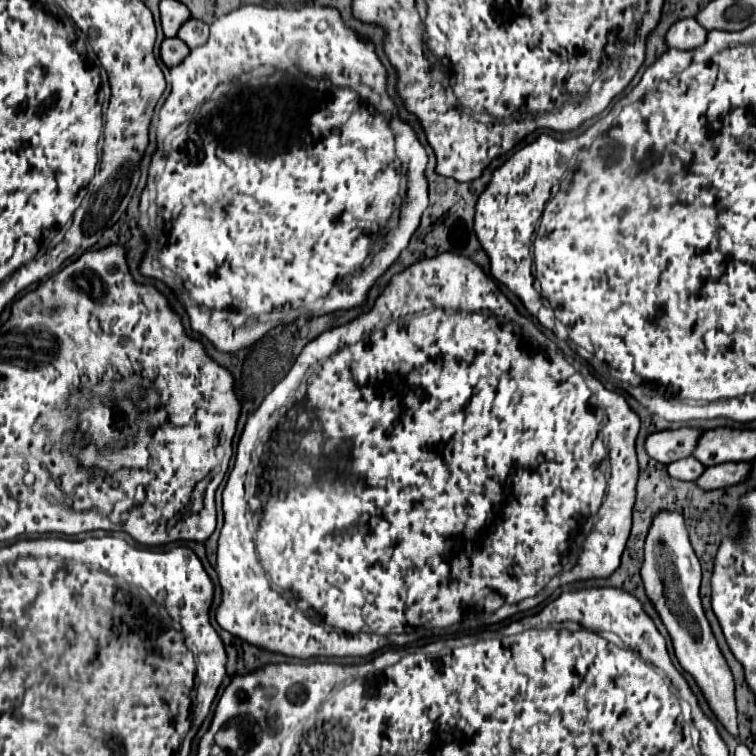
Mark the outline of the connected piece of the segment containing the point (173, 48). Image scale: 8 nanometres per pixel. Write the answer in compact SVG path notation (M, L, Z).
M166 38L160 46L160 58L168 68L180 64L180 60L188 56L188 52L190 52L190 48L178 38Z

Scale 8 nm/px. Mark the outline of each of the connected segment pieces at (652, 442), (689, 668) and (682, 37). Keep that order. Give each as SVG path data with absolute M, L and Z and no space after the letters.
M696 428L654 432L644 440L644 450L652 460L660 464L670 464L670 462L690 456L700 434L702 432Z
M664 512L658 514L656 520L652 522L644 546L642 580L648 598L654 602L664 626L672 636L678 662L686 672L694 676L716 718L726 726L728 732L736 736L738 728L736 728L736 704L734 704L734 678L722 652L718 650L718 642L702 610L700 562L690 546L684 518L680 518L680 514Z
M684 18L668 30L666 46L678 50L692 50L706 42L706 34L708 32L694 18Z

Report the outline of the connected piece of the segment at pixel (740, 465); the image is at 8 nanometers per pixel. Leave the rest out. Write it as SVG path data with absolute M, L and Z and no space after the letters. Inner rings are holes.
M726 462L712 468L706 468L704 474L694 482L700 490L716 490L724 486L732 486L748 476L750 466L744 462Z

